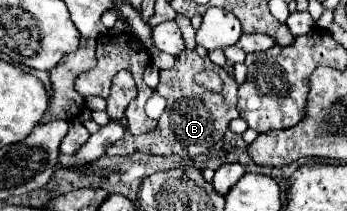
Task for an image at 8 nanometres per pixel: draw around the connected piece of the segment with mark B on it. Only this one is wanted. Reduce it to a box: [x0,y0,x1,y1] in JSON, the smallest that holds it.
[107,49,239,157]

